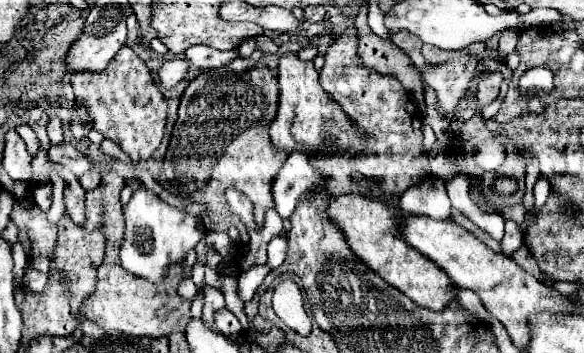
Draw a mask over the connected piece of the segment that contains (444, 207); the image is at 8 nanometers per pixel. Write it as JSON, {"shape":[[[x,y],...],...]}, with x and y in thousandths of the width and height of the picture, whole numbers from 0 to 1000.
{"shape":[[[736,501],[719,530],[712,524],[699,535],[699,547],[685,558],[685,592],[705,609],[733,609],[740,620],[771,626],[771,564],[750,501]]]}

